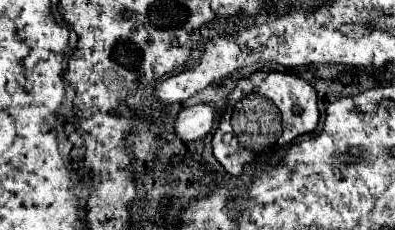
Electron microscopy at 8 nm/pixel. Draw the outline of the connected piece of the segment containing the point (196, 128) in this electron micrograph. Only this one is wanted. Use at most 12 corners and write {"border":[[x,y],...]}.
{"border":[[211,103],[185,107],[175,119],[183,141],[211,131],[219,111]]}

